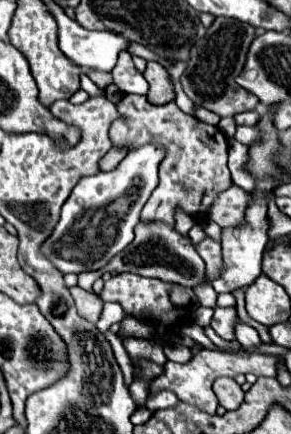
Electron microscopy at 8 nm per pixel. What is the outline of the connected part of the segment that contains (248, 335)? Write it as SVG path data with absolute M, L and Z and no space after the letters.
M237 323L235 325L235 337L237 337L237 341L243 345L243 347L253 347L253 345L261 345L261 339L259 339L259 333L253 329L253 327L249 327L249 325L245 325L245 323Z

